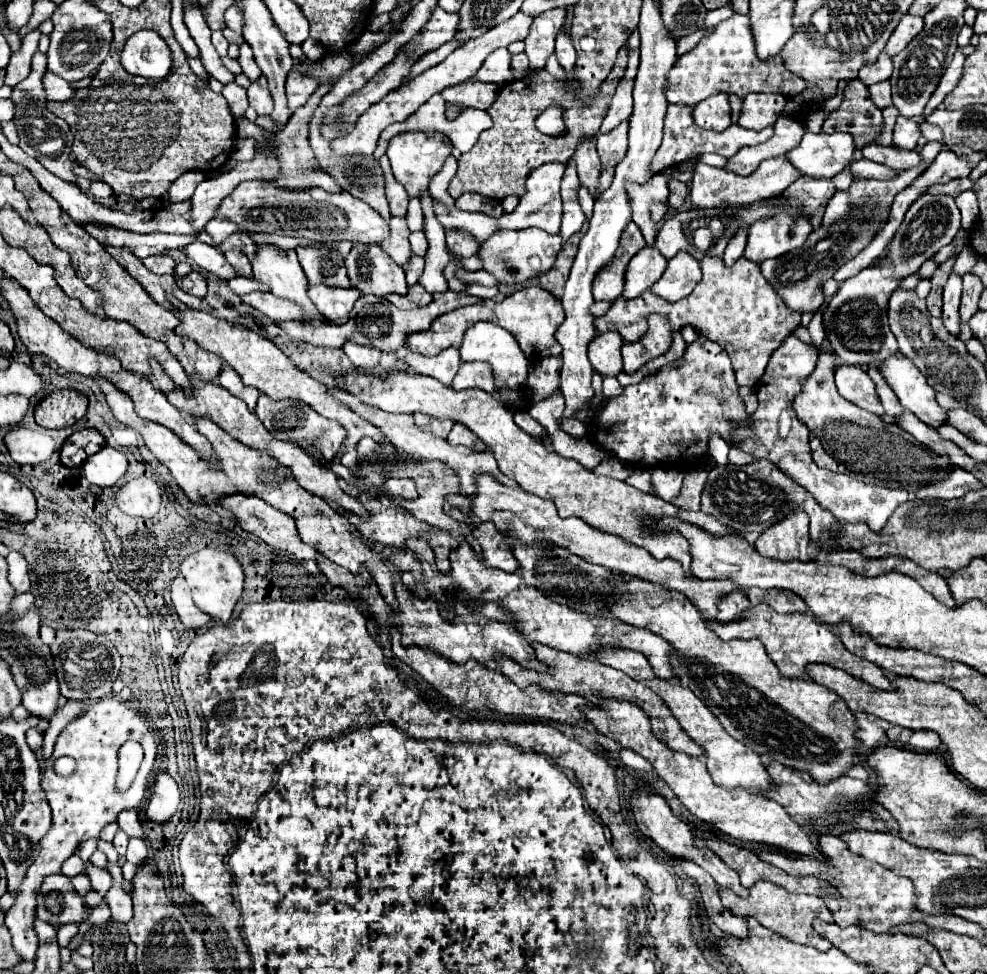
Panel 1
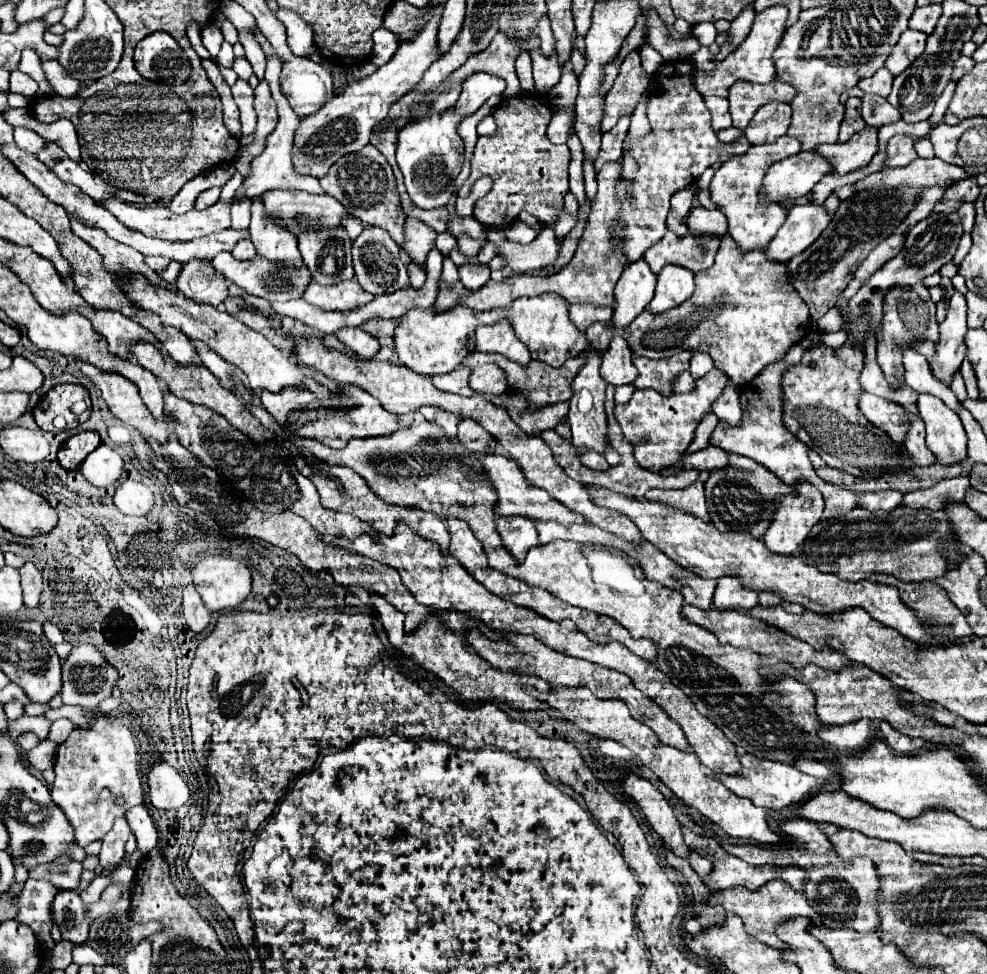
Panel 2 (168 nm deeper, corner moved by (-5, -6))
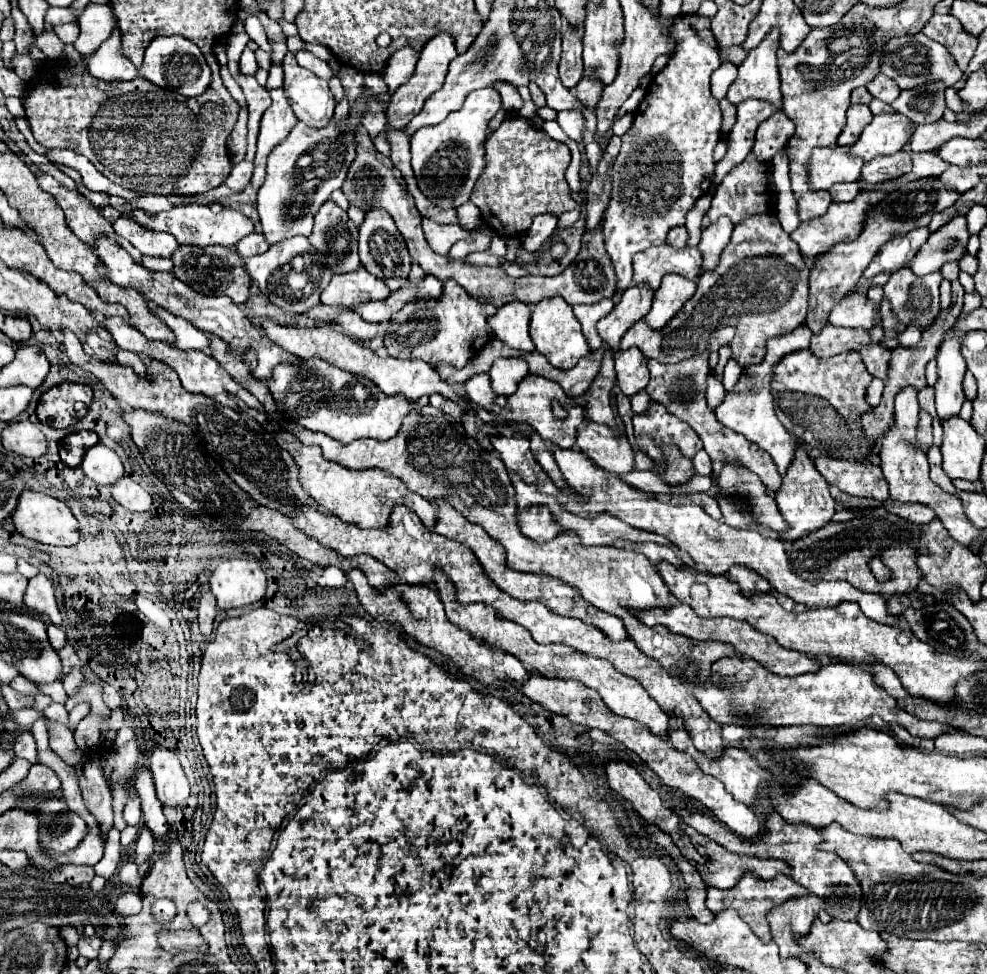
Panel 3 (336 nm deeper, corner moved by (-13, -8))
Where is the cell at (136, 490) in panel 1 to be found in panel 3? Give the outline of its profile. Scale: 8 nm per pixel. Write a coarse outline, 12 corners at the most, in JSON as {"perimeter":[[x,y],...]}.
{"perimeter":[[127,476],[111,496],[131,512],[151,508],[149,492]]}

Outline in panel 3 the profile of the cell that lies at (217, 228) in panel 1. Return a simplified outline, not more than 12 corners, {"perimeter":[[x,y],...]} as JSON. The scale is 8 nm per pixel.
{"perimeter":[[271,90],[273,104],[261,118],[255,190],[265,180],[269,152],[297,124],[285,92]]}

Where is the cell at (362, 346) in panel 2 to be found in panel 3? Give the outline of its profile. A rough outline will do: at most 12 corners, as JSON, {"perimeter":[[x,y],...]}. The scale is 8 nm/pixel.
{"perimeter":[[343,310],[337,324],[353,340],[377,336],[377,324],[365,322],[355,310]]}

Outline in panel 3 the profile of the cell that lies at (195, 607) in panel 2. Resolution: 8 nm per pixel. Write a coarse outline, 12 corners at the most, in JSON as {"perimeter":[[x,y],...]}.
{"perimeter":[[213,594],[199,602],[199,628],[203,636],[211,636],[217,614]]}

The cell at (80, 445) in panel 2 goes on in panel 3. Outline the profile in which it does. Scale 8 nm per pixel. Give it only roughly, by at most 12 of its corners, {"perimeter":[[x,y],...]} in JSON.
{"perimeter":[[73,432],[59,442],[67,466],[79,466],[85,450],[97,444],[95,432]]}

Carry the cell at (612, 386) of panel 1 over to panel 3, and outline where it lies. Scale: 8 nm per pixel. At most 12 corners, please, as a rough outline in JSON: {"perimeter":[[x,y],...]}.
{"perimeter":[[645,390],[631,398],[635,414],[645,414],[651,398]]}

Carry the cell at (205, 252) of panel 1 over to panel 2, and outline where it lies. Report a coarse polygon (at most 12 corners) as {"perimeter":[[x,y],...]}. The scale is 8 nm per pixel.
{"perimeter":[[229,252],[213,268],[247,294],[273,300],[301,298],[311,282],[263,258],[235,260]]}

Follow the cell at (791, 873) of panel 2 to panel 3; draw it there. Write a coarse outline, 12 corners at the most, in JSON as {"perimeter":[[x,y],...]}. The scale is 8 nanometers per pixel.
{"perimeter":[[685,826],[707,862],[699,874],[707,886],[729,890],[745,872],[763,880],[789,872],[785,862],[733,854]]}

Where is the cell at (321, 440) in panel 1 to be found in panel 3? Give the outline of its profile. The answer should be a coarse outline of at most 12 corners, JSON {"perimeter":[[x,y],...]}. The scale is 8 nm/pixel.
{"perimeter":[[321,358],[277,366],[279,412],[343,444],[389,440],[429,404]]}

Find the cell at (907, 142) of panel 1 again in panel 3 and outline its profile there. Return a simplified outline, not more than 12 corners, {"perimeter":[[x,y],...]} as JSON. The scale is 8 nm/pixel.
{"perimeter":[[911,152],[873,158],[861,168],[861,180],[877,184],[911,170]]}

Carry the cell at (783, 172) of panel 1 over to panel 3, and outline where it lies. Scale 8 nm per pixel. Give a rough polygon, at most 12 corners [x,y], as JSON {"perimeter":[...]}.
{"perimeter":[[843,146],[815,148],[809,184],[829,190],[857,182],[861,158]]}

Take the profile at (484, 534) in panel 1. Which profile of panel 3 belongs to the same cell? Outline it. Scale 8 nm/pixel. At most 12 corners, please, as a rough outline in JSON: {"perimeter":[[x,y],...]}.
{"perimeter":[[547,506],[519,510],[521,532],[549,542],[561,532]]}

